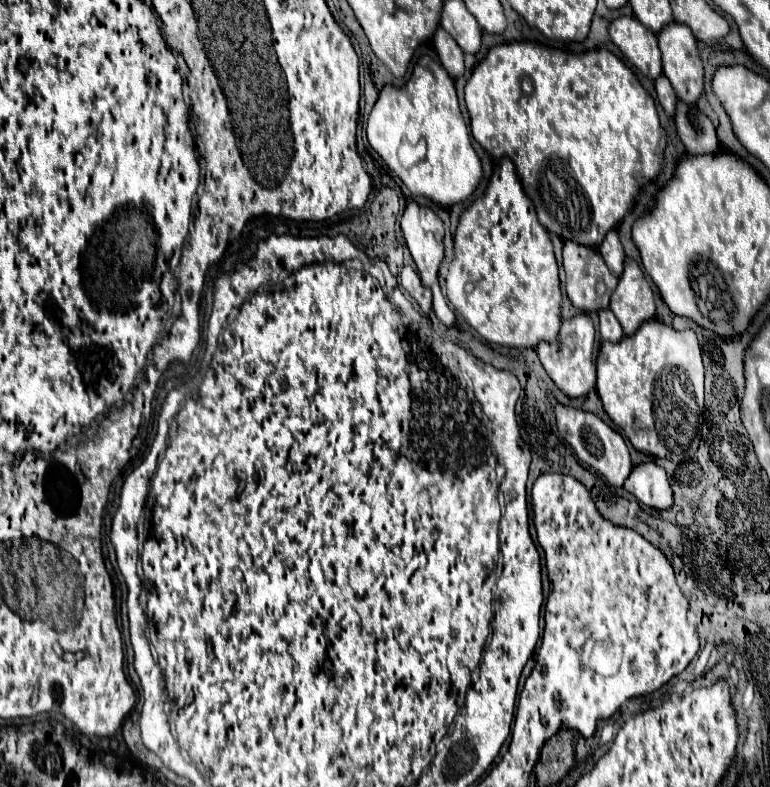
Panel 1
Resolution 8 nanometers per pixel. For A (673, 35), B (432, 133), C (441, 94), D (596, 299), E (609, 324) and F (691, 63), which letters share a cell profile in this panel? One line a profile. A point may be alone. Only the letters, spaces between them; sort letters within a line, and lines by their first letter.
A F
B C
D
E

